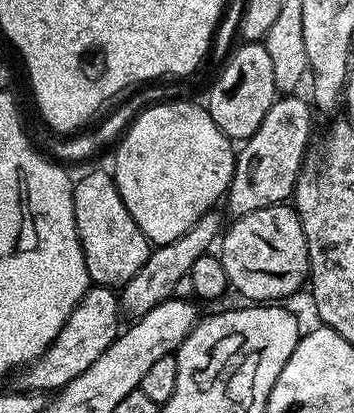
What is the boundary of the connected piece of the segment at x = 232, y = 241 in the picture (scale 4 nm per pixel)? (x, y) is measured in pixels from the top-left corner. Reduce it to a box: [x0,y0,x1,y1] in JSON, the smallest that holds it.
[217,204,311,304]

